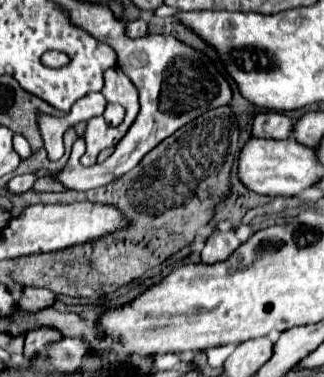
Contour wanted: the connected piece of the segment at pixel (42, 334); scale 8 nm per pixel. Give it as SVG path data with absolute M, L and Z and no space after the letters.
M34 328L30 332L26 332L26 346L24 346L24 356L30 358L34 356L44 344L60 340L62 332L58 332L58 328Z

